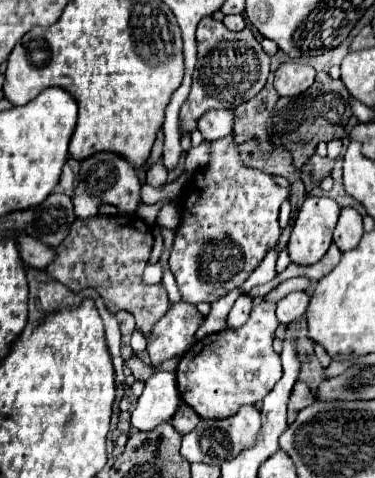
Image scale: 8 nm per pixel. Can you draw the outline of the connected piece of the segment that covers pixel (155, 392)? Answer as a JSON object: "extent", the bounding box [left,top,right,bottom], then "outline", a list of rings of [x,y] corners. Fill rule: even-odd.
{"extent":[131,372,179,432],"outline":[[[155,372],[147,384],[135,410],[131,412],[131,424],[149,432],[155,430],[161,422],[169,422],[179,406],[179,390],[173,372]]]}

